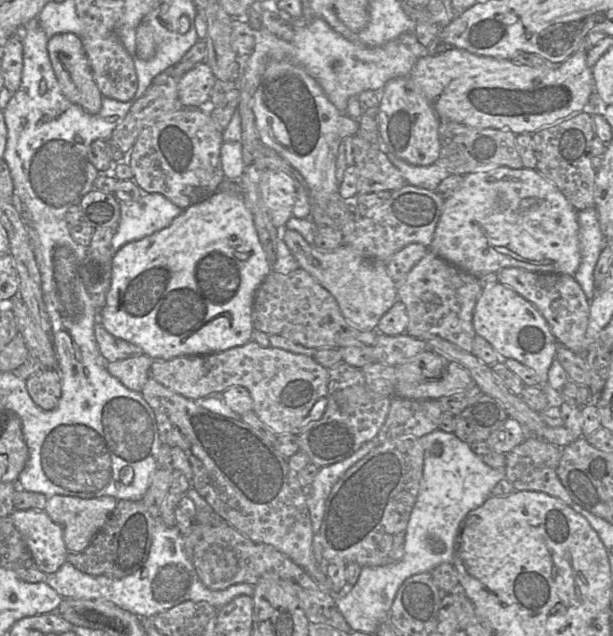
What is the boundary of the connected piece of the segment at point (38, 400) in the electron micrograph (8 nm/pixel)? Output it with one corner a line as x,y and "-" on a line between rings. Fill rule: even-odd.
46,368
28,379
26,387
34,403
43,410
56,408
62,393
62,377
58,369

